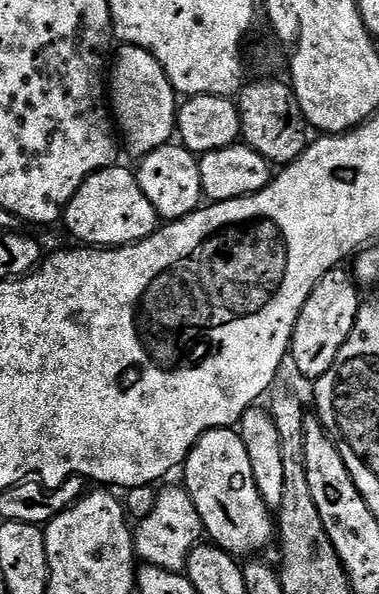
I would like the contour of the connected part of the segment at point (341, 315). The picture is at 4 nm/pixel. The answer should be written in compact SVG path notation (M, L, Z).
M335 268L324 272L324 276L320 276L316 288L312 288L294 325L294 335L290 341L289 352L292 362L294 358L295 368L304 377L310 378L309 380L317 380L326 375L328 368L332 368L340 348L344 348L344 344L356 324L360 305L358 293L360 293L359 287L356 285L351 271L346 268Z

